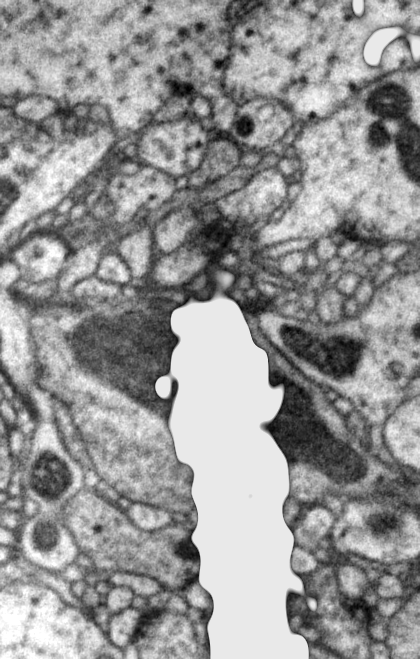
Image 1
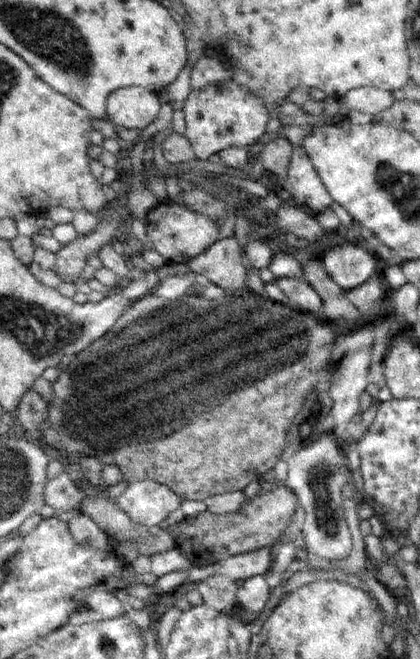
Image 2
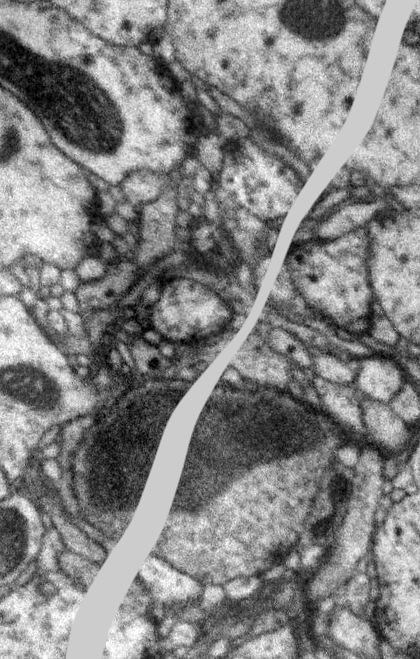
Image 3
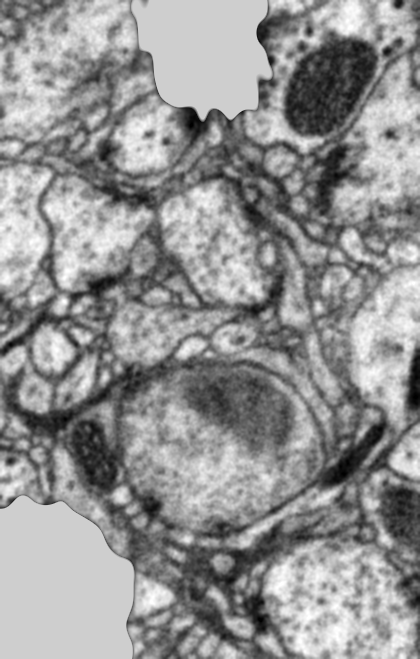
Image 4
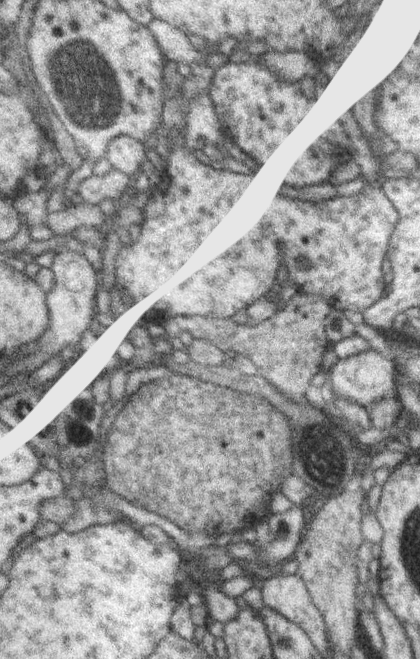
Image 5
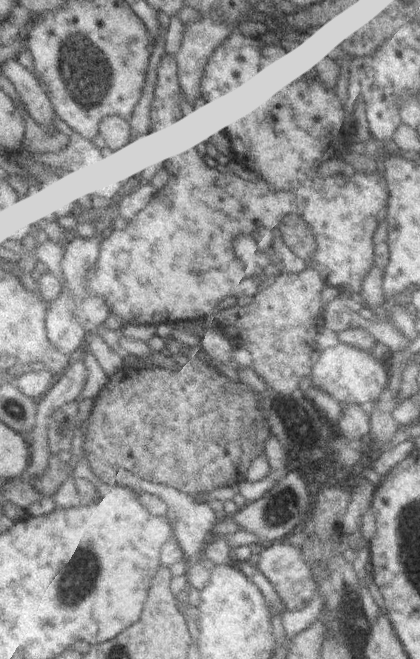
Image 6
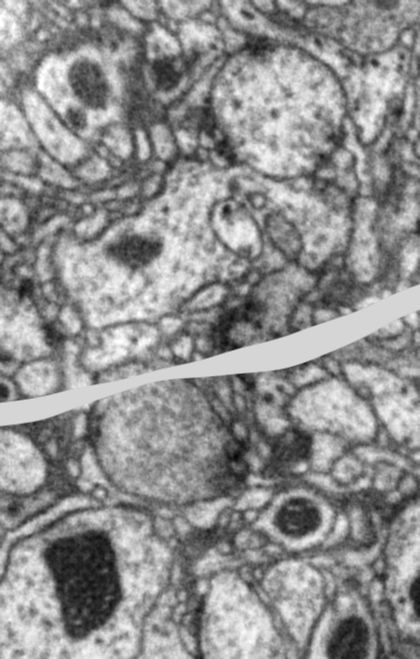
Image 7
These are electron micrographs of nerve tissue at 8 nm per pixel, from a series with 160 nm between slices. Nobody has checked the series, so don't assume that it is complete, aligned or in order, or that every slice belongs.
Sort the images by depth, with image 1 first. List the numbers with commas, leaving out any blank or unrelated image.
1, 2, 3, 4, 5, 6, 7

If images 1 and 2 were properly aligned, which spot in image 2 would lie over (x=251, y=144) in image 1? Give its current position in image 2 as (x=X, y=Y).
(x=145, y=128)

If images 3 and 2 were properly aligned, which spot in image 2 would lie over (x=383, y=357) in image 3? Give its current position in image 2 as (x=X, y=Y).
(x=348, y=260)

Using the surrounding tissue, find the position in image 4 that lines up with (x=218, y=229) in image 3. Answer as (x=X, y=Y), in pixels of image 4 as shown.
(x=198, y=193)

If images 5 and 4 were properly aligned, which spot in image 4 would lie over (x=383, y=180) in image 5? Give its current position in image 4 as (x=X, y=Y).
(x=52, y=166)

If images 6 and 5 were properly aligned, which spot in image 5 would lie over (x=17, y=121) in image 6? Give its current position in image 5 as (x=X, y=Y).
(x=20, y=138)

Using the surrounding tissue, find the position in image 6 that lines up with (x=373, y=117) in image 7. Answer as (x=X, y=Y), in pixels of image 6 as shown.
(x=387, y=116)

